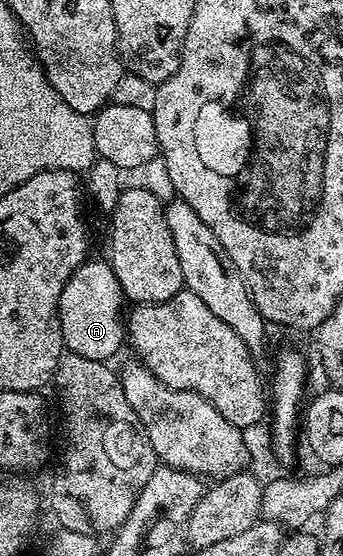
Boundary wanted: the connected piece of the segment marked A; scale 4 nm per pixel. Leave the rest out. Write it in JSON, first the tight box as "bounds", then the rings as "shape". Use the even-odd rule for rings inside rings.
{"bounds":[58,259,128,361],"shape":[[[87,259],[68,278],[58,303],[58,321],[62,327],[62,342],[66,352],[74,352],[83,358],[109,361],[121,350],[128,336],[124,323],[124,297],[122,287],[105,259]]]}

